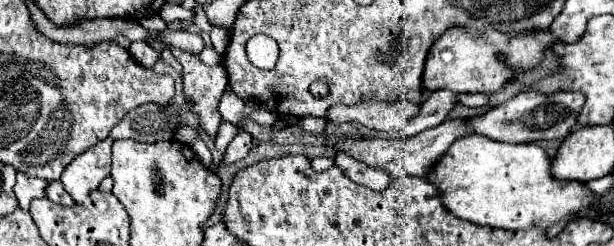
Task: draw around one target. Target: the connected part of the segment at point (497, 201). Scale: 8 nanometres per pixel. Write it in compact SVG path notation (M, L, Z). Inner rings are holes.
M468 134L452 142L448 152L430 168L424 176L426 182L432 182L440 194L440 202L446 210L462 220L474 224L502 228L502 230L528 230L530 226L550 228L554 222L566 214L576 216L582 208L594 204L598 198L582 182L560 182L550 174L550 158L536 144L510 144L484 138L480 134Z

